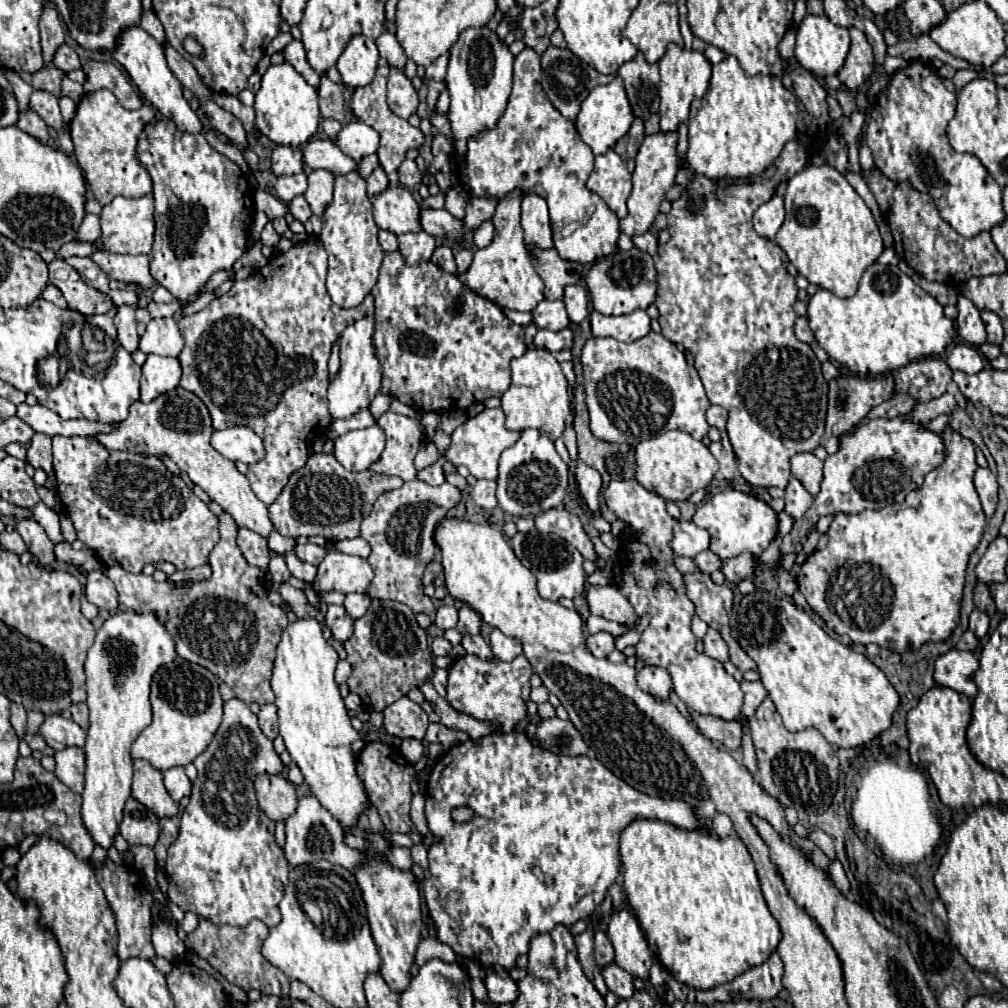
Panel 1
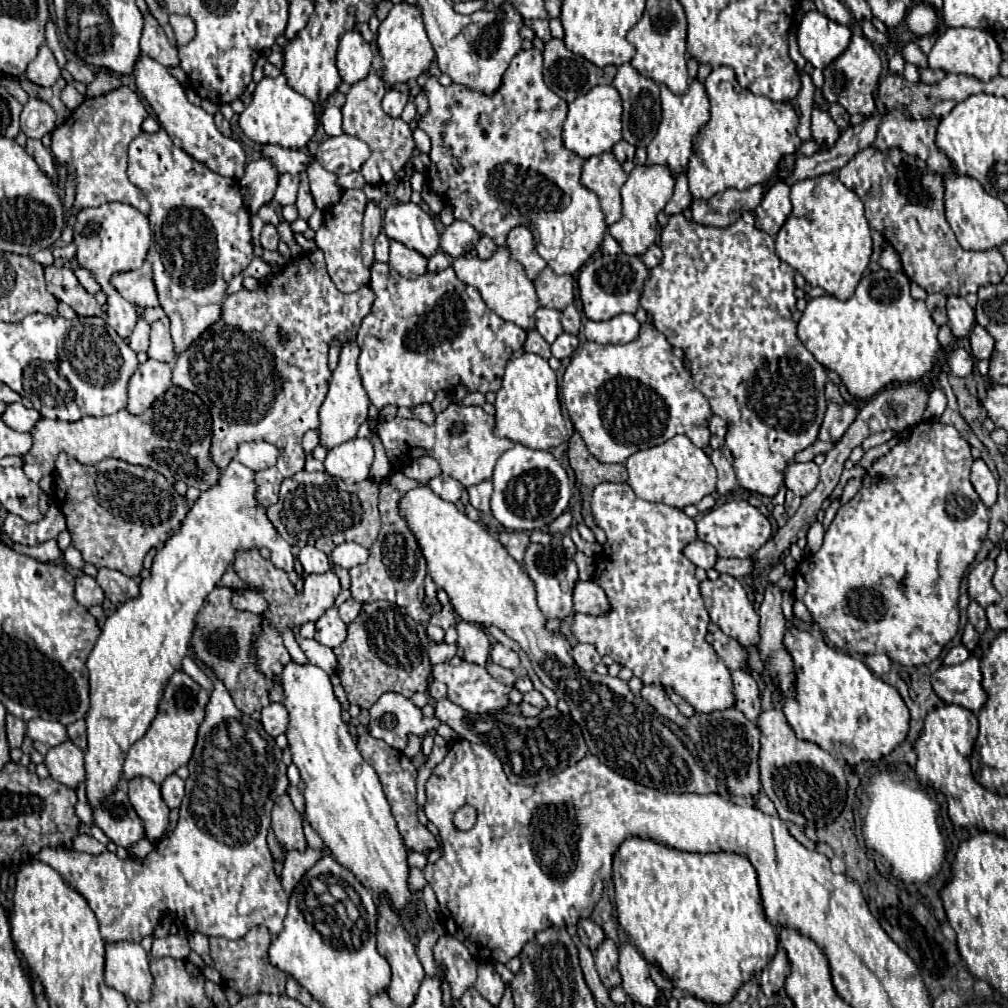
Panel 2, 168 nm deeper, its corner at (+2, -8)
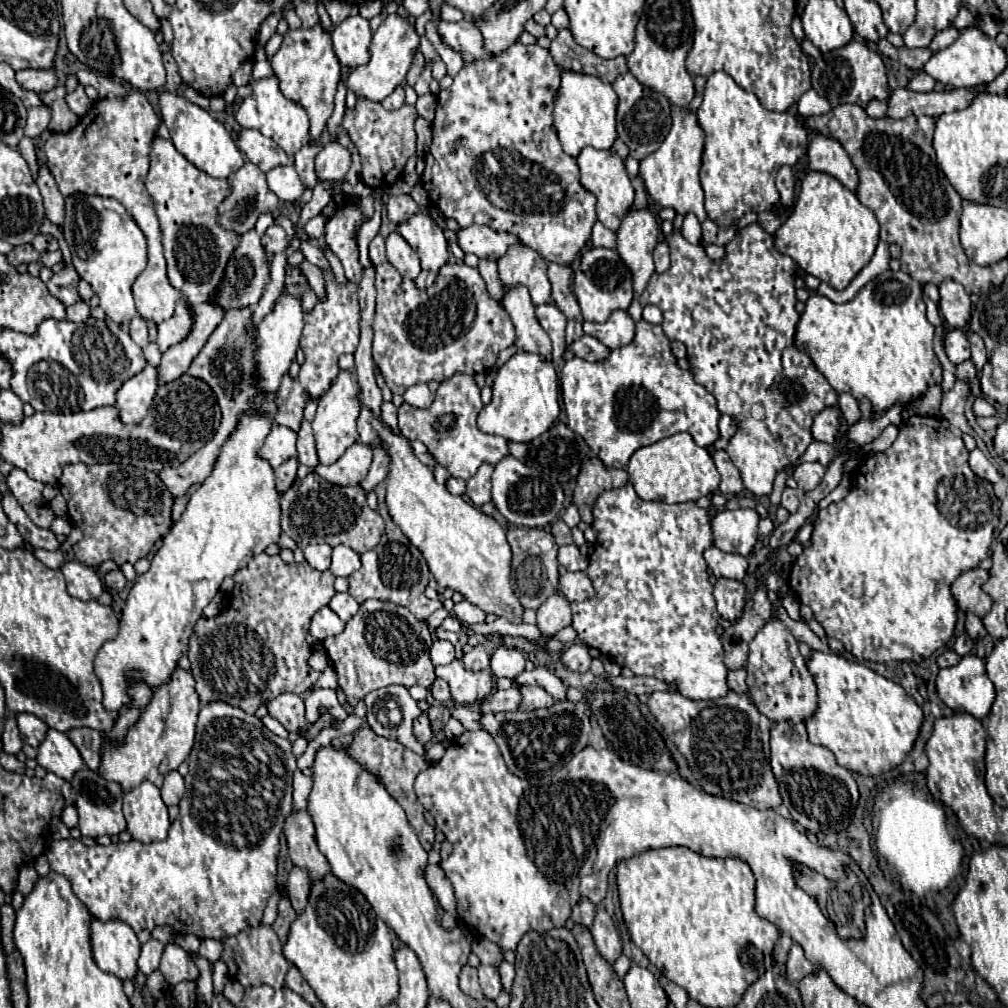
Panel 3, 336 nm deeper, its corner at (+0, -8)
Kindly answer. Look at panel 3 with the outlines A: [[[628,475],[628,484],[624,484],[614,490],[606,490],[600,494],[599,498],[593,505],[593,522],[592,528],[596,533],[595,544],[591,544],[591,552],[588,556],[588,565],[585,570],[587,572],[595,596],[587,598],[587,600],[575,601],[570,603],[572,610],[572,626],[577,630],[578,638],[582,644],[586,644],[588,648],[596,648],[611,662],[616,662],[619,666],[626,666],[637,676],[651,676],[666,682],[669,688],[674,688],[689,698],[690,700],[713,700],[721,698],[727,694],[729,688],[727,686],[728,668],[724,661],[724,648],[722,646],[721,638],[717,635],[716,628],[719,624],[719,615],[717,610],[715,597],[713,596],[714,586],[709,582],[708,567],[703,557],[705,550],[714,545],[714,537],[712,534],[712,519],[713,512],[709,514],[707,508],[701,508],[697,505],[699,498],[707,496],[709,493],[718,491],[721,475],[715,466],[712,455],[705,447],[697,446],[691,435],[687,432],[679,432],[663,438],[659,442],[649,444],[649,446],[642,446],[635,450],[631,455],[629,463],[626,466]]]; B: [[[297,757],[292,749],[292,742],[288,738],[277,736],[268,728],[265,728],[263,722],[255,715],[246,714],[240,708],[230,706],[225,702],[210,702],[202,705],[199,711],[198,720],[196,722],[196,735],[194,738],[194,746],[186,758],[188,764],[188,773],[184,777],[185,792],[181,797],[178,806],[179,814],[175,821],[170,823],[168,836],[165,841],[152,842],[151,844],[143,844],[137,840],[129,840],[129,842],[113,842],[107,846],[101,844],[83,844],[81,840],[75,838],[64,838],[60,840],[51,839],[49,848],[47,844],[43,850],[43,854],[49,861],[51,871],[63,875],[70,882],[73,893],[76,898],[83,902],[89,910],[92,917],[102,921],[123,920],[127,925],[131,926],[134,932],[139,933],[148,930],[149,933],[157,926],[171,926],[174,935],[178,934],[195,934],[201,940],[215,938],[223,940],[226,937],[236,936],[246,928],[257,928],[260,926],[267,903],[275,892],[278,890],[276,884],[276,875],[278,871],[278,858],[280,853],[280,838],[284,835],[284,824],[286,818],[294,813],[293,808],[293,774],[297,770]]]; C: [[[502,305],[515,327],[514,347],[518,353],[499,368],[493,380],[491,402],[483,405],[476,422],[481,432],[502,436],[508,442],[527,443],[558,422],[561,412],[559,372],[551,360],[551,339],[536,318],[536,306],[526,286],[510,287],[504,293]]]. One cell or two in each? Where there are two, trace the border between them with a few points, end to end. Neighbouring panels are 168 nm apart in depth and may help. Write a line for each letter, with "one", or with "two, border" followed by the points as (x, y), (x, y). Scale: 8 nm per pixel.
A: two, border (628, 483), (642, 499), (658, 500), (666, 503), (695, 501)
B: one
C: two, border (518, 353), (522, 351), (539, 353), (545, 359), (551, 361)

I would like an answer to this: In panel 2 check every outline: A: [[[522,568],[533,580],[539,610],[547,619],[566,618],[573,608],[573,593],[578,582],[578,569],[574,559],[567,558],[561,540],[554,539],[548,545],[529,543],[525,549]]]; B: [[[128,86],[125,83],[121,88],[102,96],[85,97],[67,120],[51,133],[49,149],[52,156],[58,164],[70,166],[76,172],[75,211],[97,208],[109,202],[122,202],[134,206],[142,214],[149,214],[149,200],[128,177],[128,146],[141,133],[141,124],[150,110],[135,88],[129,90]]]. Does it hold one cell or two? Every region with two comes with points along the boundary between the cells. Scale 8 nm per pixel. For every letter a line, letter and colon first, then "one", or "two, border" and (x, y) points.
A: one
B: one

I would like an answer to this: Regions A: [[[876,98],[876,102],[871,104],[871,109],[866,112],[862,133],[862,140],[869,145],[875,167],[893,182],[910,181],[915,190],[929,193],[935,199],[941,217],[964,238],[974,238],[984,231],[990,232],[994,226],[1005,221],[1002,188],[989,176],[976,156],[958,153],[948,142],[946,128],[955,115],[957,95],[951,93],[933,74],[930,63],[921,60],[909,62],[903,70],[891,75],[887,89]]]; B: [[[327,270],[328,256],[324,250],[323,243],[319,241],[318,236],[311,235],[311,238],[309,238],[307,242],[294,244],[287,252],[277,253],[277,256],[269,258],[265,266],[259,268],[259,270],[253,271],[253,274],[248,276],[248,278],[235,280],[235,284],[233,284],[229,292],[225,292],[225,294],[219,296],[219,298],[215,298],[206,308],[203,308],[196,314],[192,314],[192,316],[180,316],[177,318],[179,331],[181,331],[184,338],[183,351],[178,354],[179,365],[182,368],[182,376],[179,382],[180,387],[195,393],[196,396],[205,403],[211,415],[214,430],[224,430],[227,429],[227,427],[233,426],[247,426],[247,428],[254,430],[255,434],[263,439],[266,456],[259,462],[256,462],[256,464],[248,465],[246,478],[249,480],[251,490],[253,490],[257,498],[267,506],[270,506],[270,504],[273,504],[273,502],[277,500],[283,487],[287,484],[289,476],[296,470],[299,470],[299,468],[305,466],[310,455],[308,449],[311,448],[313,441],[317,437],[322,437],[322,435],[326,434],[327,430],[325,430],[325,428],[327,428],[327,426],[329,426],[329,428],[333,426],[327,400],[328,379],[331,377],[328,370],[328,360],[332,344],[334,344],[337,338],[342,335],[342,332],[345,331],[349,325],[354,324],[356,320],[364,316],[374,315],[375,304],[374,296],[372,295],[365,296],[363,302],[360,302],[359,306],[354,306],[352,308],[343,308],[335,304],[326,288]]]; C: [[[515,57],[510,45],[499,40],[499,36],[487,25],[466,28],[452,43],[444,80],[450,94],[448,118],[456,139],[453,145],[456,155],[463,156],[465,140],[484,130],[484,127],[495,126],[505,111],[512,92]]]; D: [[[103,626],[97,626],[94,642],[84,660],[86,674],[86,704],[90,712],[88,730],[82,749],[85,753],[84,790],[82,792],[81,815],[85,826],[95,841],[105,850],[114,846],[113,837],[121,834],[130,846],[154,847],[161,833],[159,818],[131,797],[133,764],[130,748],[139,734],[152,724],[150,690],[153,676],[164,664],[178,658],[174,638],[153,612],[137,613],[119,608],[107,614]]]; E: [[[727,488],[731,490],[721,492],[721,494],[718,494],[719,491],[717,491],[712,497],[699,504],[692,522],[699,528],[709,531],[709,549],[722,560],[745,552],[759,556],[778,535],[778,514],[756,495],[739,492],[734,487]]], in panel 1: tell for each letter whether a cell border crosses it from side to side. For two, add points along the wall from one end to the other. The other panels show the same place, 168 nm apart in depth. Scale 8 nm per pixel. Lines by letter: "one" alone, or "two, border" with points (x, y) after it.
A: one
B: one
C: one
D: two, border (130, 797), (124, 802), (122, 807), (122, 816), (118, 823), (118, 833)
E: one

